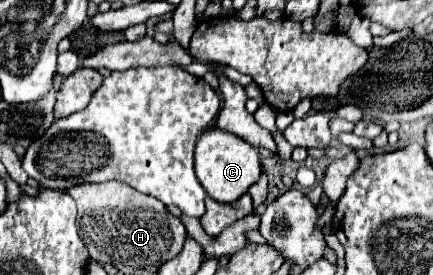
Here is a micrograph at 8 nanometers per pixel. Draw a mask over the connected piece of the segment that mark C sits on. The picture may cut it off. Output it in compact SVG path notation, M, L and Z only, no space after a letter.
M209 128L207 132L203 132L195 146L195 174L211 198L215 198L217 202L235 202L249 190L251 184L257 182L261 174L259 152L231 132Z

